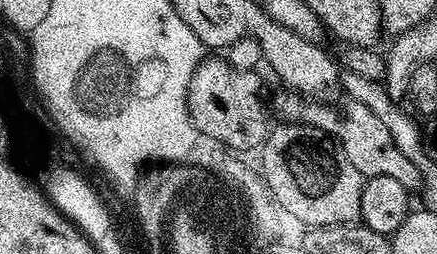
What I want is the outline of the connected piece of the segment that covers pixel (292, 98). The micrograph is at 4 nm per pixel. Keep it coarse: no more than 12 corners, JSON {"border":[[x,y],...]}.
{"border":[[294,91],[283,118],[336,139],[363,178],[413,186],[416,173],[388,127],[355,104],[346,117]]}

